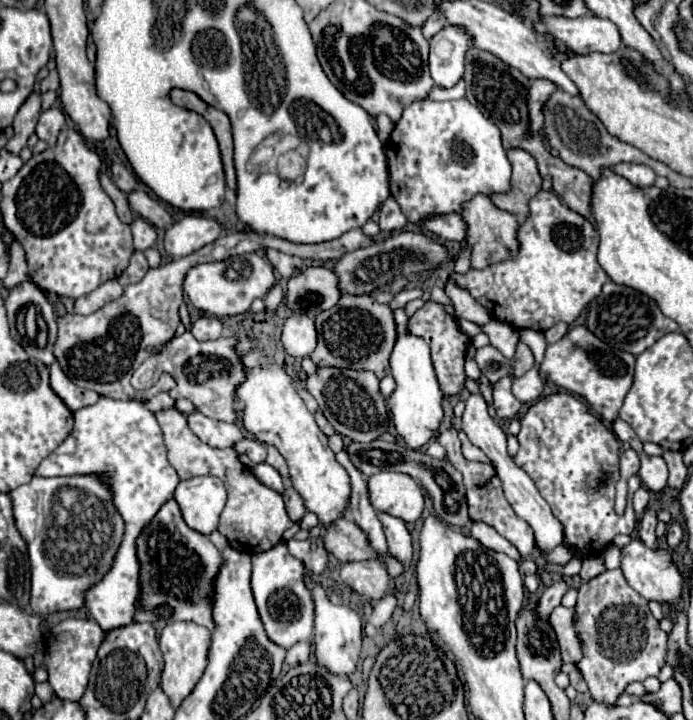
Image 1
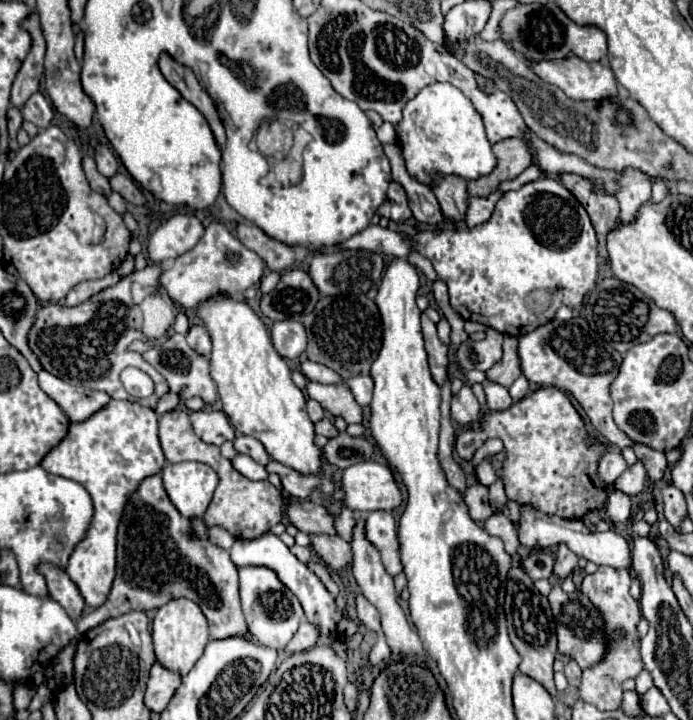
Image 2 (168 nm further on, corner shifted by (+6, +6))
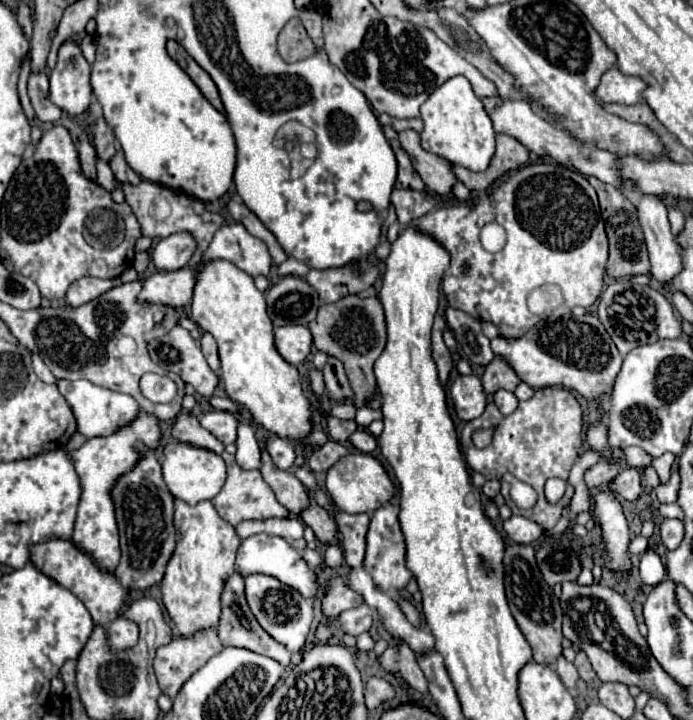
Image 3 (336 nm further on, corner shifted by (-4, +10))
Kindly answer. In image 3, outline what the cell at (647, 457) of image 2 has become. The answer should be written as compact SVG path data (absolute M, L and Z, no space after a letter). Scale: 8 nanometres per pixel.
M628 446L624 450L624 458L626 458L626 464L634 466L634 468L644 468L652 462L652 456L648 452L644 452L642 448L638 448L638 446Z

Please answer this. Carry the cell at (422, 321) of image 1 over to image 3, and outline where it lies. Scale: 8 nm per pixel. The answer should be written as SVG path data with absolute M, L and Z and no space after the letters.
M438 314L434 320L434 330L432 330L432 358L438 366L438 378L442 382L442 386L448 382L450 378L450 370L454 366L452 358L450 358L450 350L446 348L444 340L442 340L442 330L446 326L446 320Z

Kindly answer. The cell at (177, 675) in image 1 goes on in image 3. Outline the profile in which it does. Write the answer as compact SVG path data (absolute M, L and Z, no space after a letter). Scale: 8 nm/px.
M176 500L176 512L174 512L174 524L180 534L178 546L166 566L166 576L162 580L162 598L166 612L170 620L174 622L172 636L174 638L190 638L200 630L208 630L218 626L220 620L220 592L226 582L226 578L234 572L234 560L236 560L236 550L240 546L240 538L234 532L234 526L218 516L214 510L212 502L198 502L196 506L188 506L182 500Z

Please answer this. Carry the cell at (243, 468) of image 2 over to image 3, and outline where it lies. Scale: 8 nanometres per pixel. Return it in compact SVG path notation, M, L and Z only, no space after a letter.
M240 424L238 426L238 440L236 440L238 452L236 452L236 462L244 470L260 468L262 466L262 448L258 444L256 432L252 430L250 424Z

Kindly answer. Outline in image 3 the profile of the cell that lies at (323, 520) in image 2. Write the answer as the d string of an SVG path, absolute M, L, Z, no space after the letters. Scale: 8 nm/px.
M262 446L262 468L260 468L264 480L270 484L274 490L278 502L286 506L292 514L300 514L310 506L308 500L308 490L302 486L302 482L290 472L290 470L278 470L272 462L270 456L264 452Z

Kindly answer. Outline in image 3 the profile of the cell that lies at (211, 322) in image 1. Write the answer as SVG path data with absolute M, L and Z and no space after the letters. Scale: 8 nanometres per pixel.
M204 332L202 338L200 338L200 344L202 344L202 354L206 356L210 368L218 372L218 370L220 370L220 360L218 360L218 348L216 348L214 336L208 334L208 332Z

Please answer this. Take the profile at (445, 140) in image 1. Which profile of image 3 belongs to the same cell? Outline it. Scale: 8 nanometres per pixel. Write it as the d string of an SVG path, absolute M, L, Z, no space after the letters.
M454 76L436 88L422 104L420 118L424 122L420 132L424 150L446 158L454 166L464 166L474 172L482 172L490 166L496 152L496 132L482 100L474 94L468 78Z

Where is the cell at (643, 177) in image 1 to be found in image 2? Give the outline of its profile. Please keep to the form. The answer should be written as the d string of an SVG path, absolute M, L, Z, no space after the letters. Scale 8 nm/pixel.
M626 168L626 170L622 170L618 182L620 182L620 190L616 194L616 198L620 202L618 222L620 224L634 222L640 206L644 206L644 202L648 202L652 196L650 178L648 178L648 174L644 174L638 168Z

